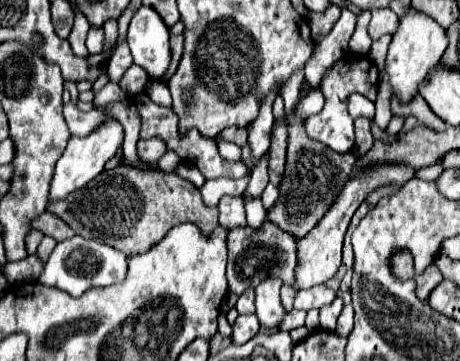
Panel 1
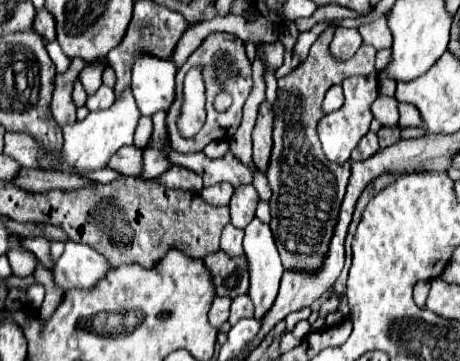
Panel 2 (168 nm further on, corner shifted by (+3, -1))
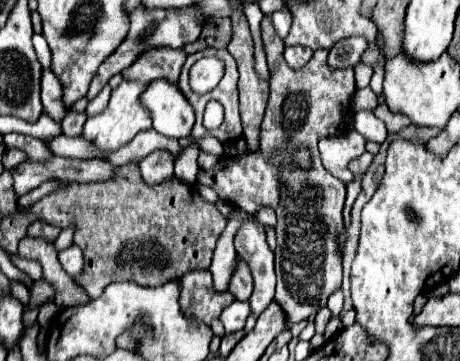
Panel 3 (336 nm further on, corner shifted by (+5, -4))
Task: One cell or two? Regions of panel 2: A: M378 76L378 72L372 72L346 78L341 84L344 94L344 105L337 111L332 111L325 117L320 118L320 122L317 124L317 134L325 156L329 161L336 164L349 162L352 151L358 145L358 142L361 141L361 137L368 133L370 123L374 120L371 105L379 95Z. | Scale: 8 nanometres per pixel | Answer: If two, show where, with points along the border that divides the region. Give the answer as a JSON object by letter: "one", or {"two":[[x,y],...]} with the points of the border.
{"A":"one"}

